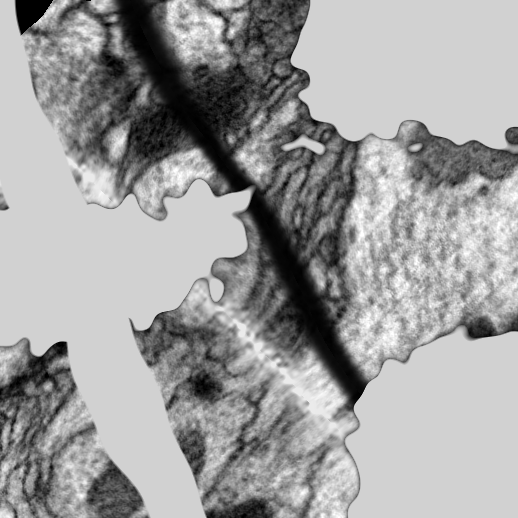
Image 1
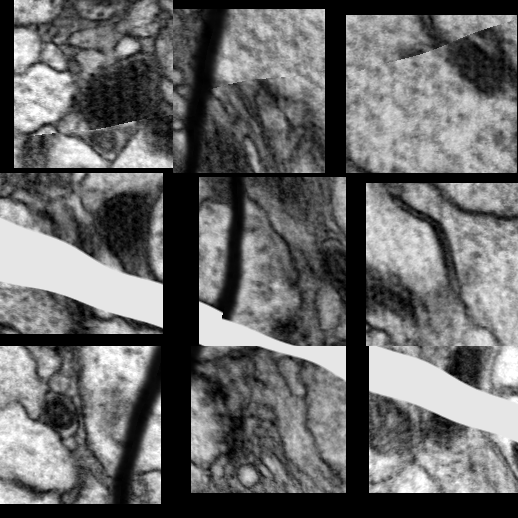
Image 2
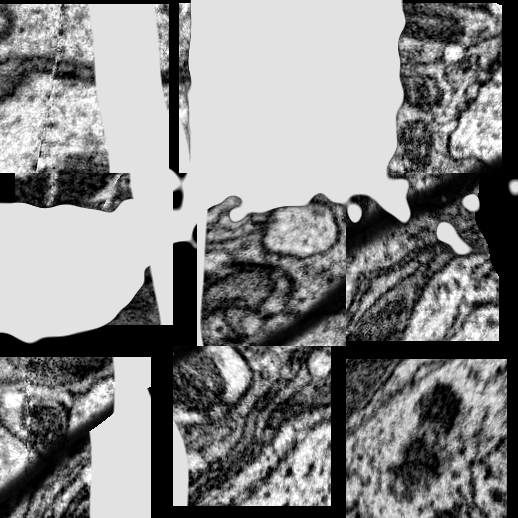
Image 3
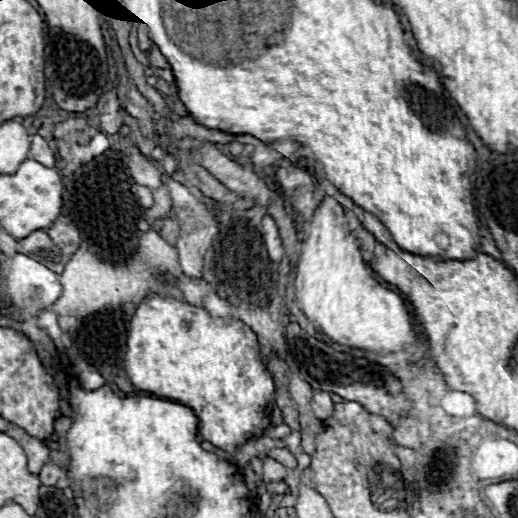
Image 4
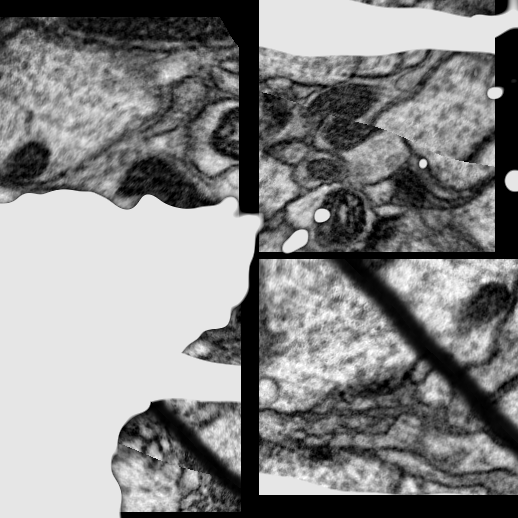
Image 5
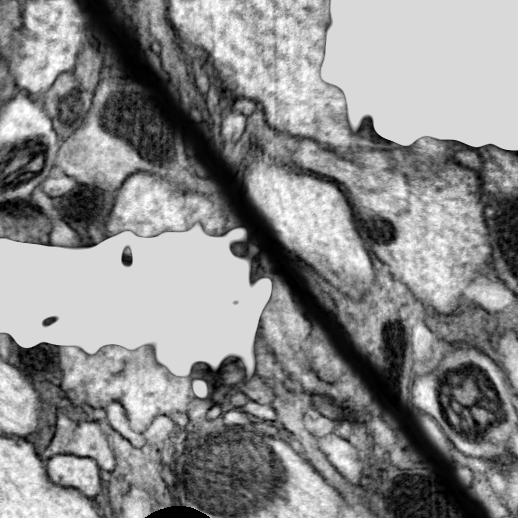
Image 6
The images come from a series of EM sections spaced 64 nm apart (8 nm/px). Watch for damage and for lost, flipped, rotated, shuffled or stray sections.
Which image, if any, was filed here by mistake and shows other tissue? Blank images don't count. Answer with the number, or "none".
3

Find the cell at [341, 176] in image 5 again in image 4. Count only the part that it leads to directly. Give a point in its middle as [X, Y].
[38, 247]

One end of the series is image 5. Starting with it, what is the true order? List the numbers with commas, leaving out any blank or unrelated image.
5, 6, 1, 2, 4

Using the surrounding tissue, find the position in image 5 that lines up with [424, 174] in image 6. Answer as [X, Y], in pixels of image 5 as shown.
[6, 72]

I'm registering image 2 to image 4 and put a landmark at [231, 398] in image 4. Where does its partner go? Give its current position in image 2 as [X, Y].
[243, 308]

